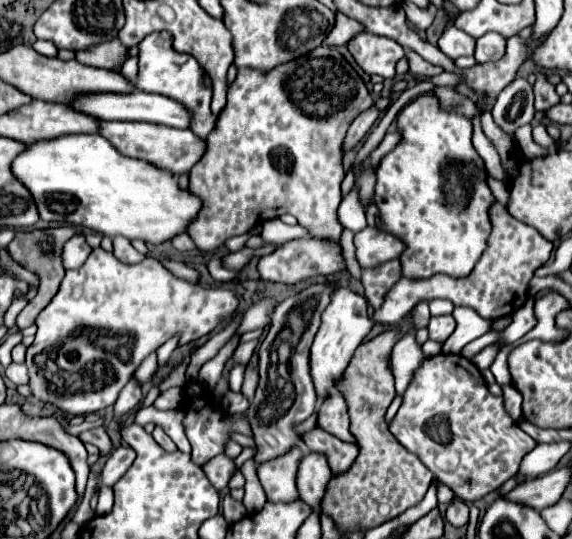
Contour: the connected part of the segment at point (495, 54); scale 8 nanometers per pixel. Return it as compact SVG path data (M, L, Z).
M487 32L477 38L475 46L475 60L477 62L491 62L499 60L505 54L505 38L497 32Z

